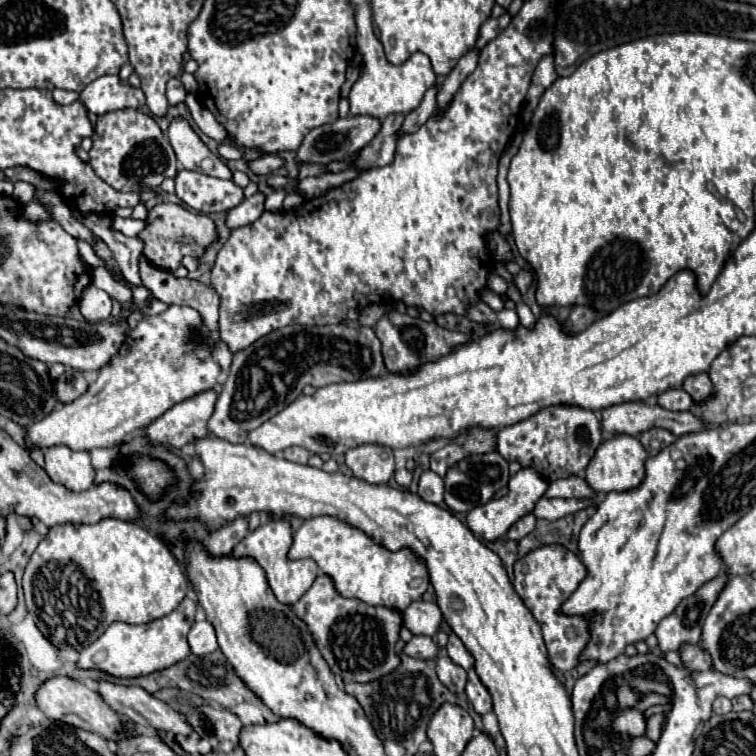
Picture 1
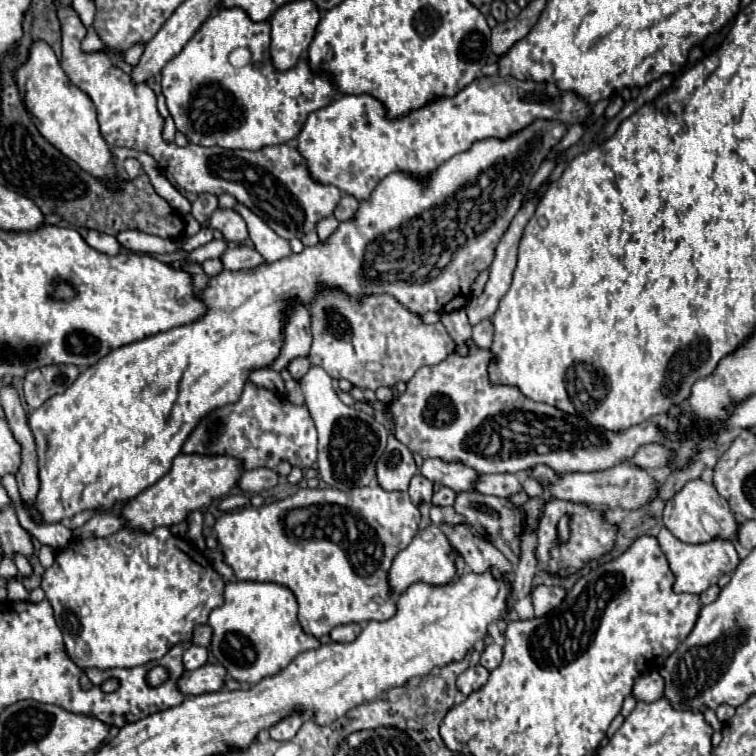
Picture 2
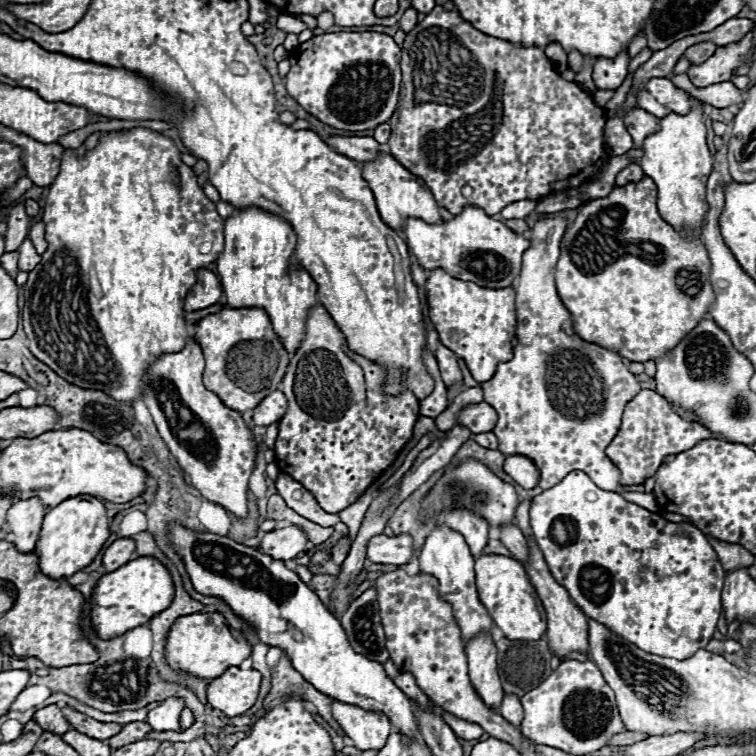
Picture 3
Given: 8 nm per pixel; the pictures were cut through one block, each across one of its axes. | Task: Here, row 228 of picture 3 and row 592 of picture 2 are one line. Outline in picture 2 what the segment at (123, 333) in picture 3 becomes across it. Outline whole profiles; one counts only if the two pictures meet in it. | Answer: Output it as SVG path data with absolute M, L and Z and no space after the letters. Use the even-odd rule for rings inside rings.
M124 528L106 538L72 538L70 544L58 550L54 564L46 568L42 590L54 608L54 618L64 634L68 656L80 668L100 670L132 668L158 660L174 644L192 640L192 628L206 624L210 612L224 604L224 580L212 568L206 554L172 536L168 528L154 528L152 532ZM198 606L202 606L202 612L196 616L194 610Z

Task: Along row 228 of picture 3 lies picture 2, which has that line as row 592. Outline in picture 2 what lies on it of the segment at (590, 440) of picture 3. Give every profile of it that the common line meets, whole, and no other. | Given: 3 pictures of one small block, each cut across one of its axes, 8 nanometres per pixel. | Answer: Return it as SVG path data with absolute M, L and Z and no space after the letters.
M536 586L532 590L532 606L534 614L540 618L552 608L556 608L564 600L566 592L560 586Z

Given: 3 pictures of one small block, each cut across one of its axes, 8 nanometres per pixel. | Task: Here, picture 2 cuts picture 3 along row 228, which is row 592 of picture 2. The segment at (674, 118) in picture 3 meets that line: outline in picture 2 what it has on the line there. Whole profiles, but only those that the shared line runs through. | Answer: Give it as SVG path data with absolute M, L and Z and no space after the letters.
M662 528L658 534L658 542L660 542L660 546L670 562L674 576L676 576L674 592L702 594L706 588L716 584L724 574L732 574L736 570L736 566L740 564L740 558L738 558L734 544L730 540L724 540L724 538L716 538L716 540L704 542L704 544L684 544L676 536L672 536L672 532L668 528Z

